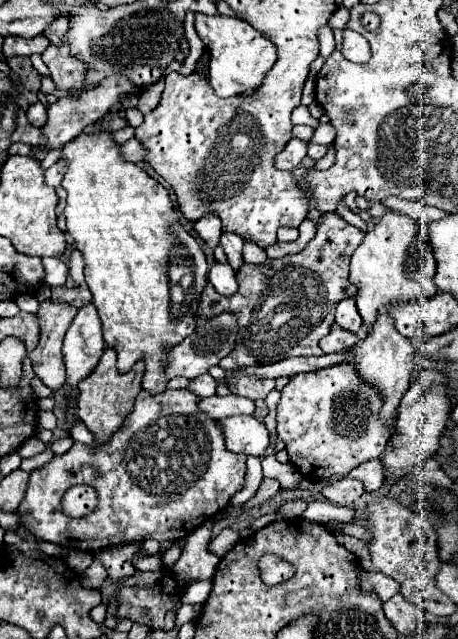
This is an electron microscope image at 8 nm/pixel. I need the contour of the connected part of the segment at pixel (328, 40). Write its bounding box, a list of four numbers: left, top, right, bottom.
[320,25,336,59]

